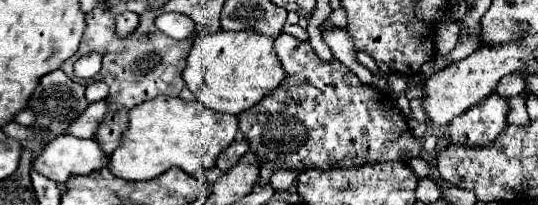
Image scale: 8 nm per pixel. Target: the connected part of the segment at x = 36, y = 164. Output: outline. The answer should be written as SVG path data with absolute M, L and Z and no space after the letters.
M59 135L51 139L33 161L33 169L39 171L43 177L55 181L57 185L65 185L71 175L89 175L107 165L109 165L109 157L105 157L105 153L101 151L95 139L77 139L71 135Z

